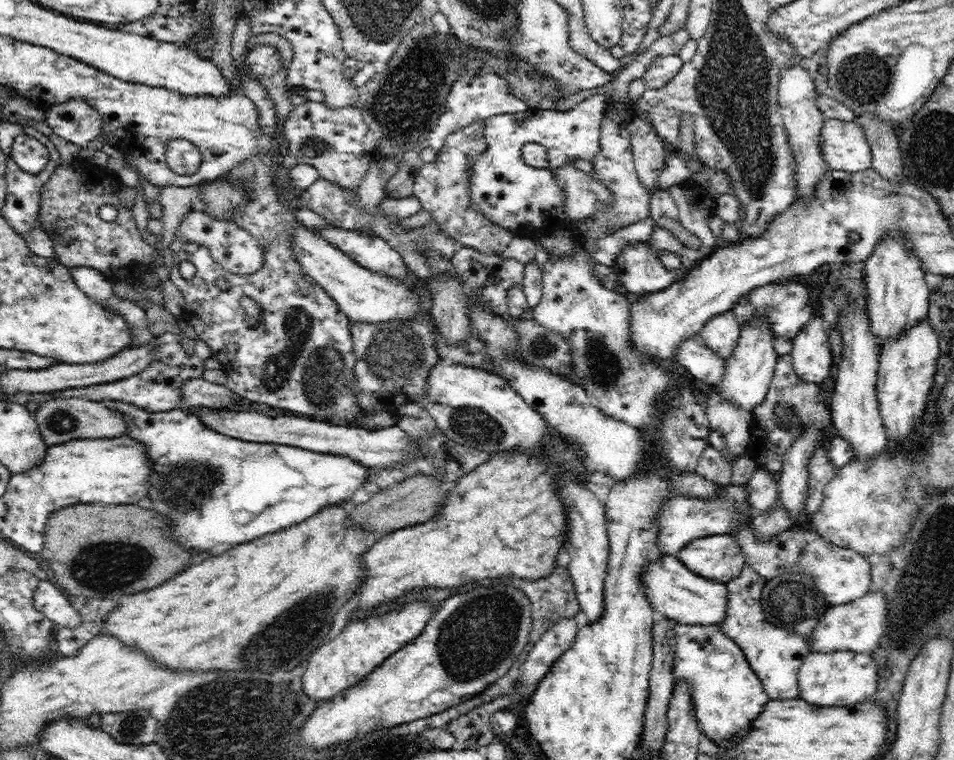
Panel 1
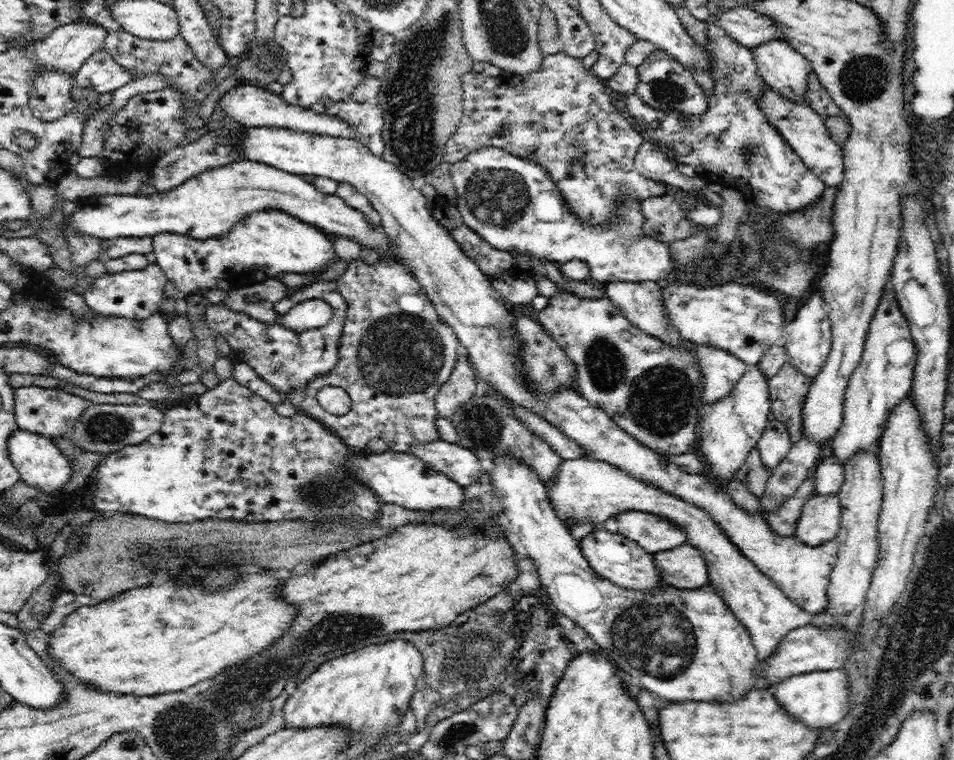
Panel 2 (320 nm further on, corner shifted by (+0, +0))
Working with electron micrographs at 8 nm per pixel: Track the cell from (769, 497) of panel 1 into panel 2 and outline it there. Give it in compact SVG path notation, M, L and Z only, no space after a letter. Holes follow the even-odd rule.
M774 419L770 420L761 434L757 446L760 451L760 459L766 467L773 469L778 466L782 459L792 448L790 443L790 431L786 425Z

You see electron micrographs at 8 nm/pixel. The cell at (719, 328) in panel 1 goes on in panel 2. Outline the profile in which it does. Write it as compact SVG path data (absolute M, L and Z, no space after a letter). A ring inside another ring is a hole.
M712 345L692 347L701 370L704 384L703 401L714 403L732 392L736 382L744 376L745 362L740 357Z

